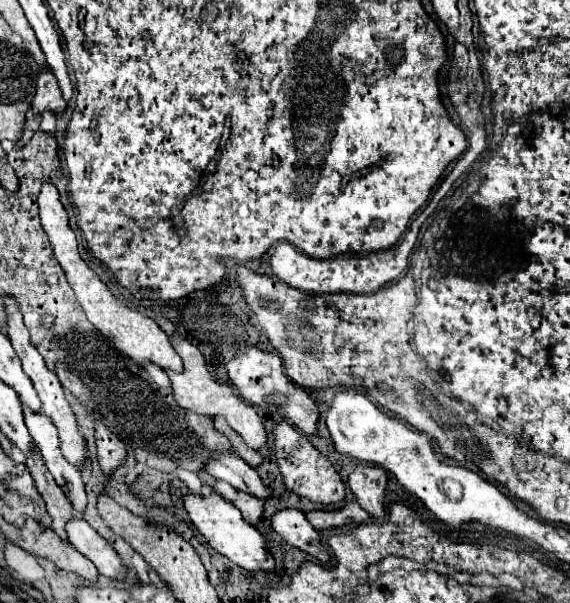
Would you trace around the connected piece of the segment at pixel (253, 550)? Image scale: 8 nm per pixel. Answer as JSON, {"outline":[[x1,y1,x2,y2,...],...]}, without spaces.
{"outline":[[188,493,184,497,184,509,188,511,194,527,202,533,206,543,212,549,216,549,218,553,222,553,224,557,228,557,232,563,236,563,238,567,248,569,248,571,256,571,256,569,272,571,274,569,274,559,266,549,264,537,258,533,256,527,252,527,248,521,244,521,240,511,230,501,222,499,218,493,210,493,210,495]]}

